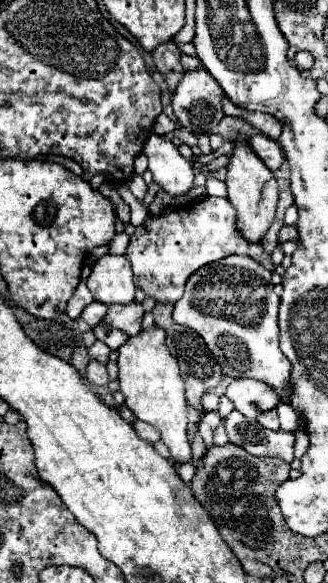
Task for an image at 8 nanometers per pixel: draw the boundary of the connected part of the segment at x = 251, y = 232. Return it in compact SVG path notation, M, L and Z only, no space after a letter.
M239 135L233 141L233 151L229 155L229 165L227 165L227 191L229 191L229 201L237 209L237 227L247 237L247 241L261 241L263 233L269 229L275 209L277 209L277 181L267 169L267 165L257 157L257 153L251 149L249 139L245 135Z

